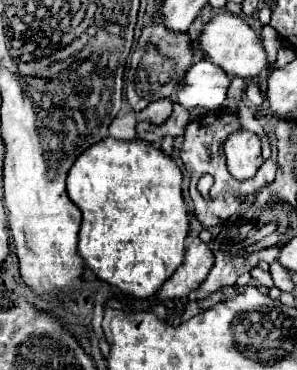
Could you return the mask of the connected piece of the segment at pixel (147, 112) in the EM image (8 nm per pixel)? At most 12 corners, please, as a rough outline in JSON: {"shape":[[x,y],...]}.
{"shape":[[160,99],[138,113],[154,125],[162,125],[172,113],[172,101]]}

